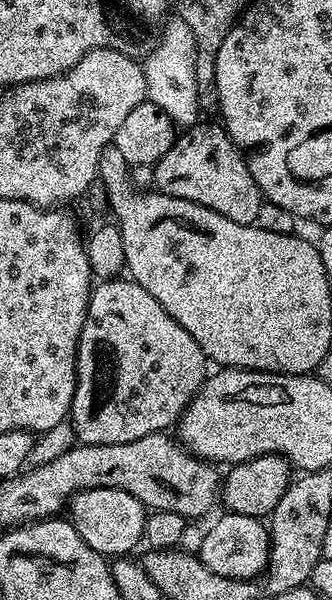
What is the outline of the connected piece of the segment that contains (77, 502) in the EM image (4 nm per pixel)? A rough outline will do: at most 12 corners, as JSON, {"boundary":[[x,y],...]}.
{"boundary":[[126,490],[70,501],[74,530],[100,556],[141,547],[149,518]]}

